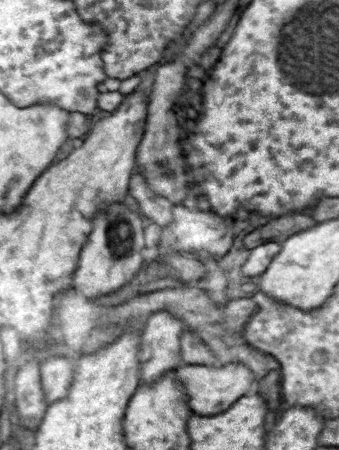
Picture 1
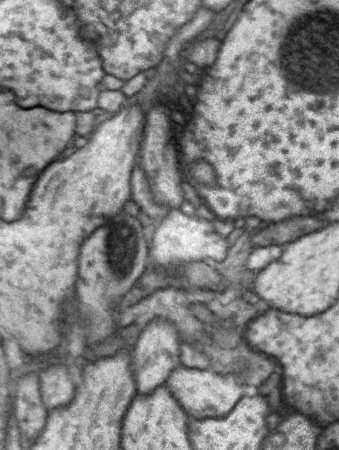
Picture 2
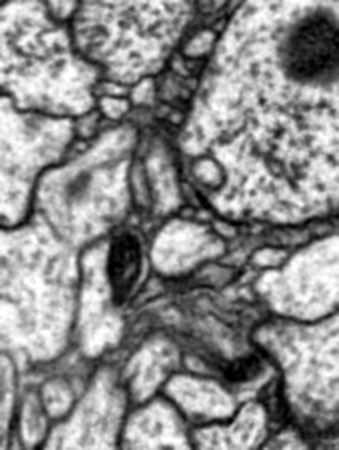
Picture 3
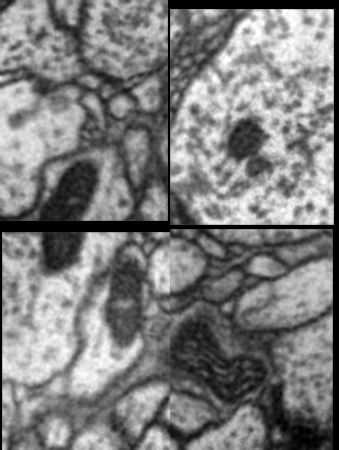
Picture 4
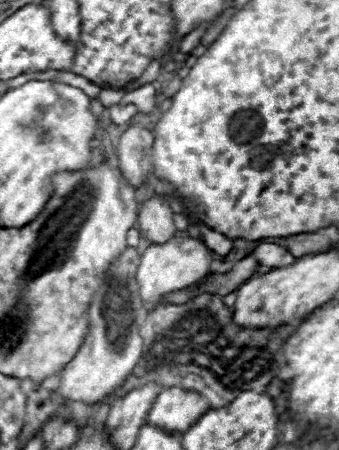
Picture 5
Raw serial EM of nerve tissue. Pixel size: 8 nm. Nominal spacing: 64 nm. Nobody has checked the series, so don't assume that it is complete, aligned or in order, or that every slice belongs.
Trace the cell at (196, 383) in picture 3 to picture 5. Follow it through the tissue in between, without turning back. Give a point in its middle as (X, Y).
(176, 410)

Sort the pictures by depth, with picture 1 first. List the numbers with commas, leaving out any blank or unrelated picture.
1, 2, 3, 4, 5

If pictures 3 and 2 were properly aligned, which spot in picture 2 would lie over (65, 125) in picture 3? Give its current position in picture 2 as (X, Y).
(70, 120)

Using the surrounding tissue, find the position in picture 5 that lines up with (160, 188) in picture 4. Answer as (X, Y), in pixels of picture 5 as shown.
(162, 191)

